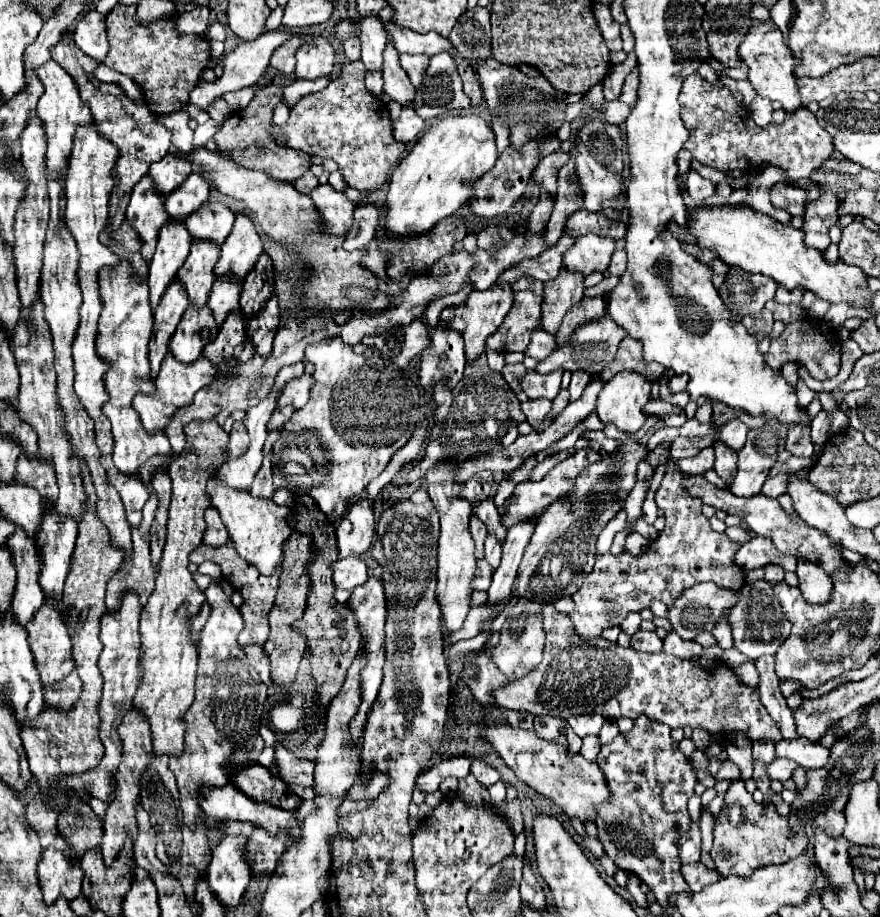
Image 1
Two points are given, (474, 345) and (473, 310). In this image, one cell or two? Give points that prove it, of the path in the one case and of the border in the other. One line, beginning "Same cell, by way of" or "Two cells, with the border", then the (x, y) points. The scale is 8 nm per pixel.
Same cell, by way of (473, 328)

